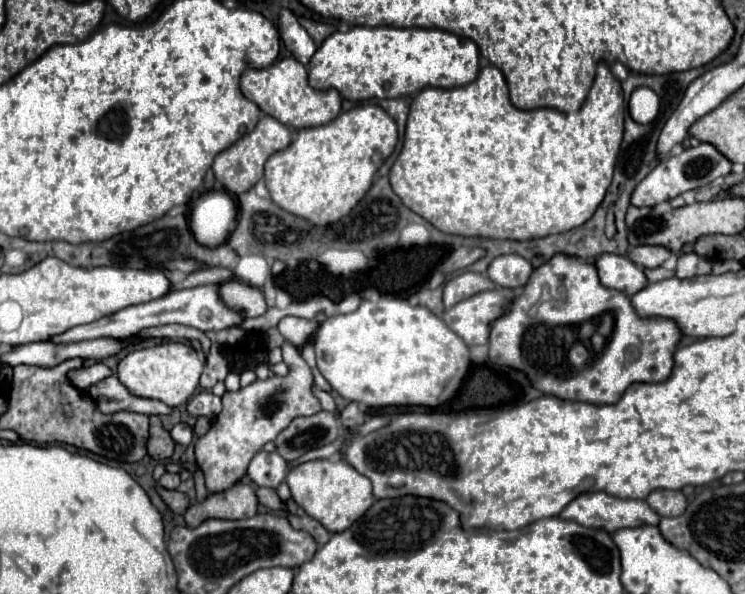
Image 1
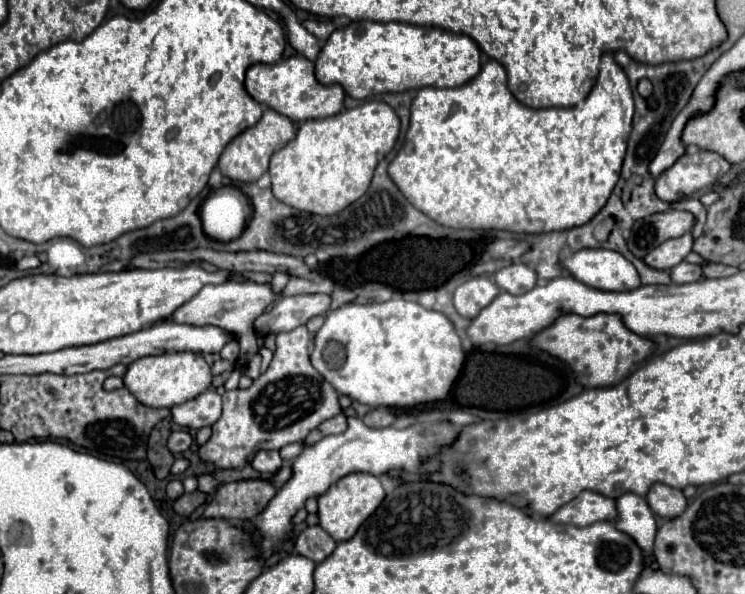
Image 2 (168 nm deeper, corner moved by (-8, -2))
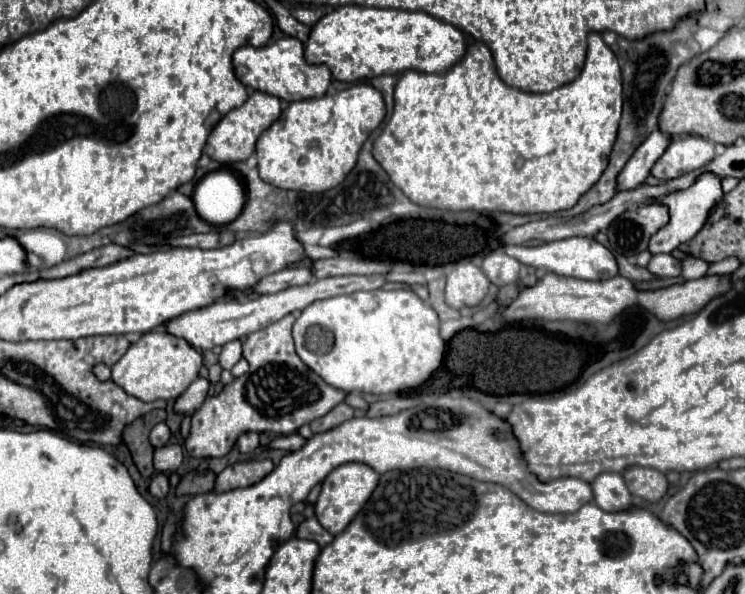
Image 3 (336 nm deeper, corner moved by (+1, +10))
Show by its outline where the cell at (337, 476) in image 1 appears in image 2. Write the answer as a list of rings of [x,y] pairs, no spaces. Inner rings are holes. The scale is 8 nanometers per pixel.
[[[365,472],[347,474],[317,498],[319,524],[321,524],[321,528],[325,528],[325,532],[329,532],[333,536],[333,540],[337,540],[337,542],[349,540],[357,532],[357,528],[377,510],[377,506],[383,502],[383,498],[385,498],[385,490],[377,476],[365,474]]]

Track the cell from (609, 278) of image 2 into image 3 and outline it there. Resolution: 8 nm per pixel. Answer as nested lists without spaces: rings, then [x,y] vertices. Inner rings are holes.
[[[566,238],[558,242],[546,242],[540,246],[506,246],[504,248],[510,256],[520,260],[526,266],[536,270],[544,270],[564,278],[580,278],[580,280],[608,280],[618,274],[616,260],[608,248],[604,248],[594,238]]]

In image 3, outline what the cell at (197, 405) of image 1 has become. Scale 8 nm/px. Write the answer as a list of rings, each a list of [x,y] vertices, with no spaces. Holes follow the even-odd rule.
[[[196,378],[190,384],[190,388],[176,400],[174,410],[180,414],[192,414],[194,410],[198,410],[208,394],[208,386],[210,386],[208,378]]]

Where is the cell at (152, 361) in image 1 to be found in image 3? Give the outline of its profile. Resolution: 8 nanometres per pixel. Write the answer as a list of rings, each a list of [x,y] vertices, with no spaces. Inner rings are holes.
[[[152,330],[130,344],[126,354],[112,366],[112,382],[144,402],[176,400],[198,378],[201,368],[200,352],[184,338],[176,338],[166,330]]]

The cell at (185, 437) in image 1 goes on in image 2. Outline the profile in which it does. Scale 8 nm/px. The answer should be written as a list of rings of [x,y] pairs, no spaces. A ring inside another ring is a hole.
[[[177,430],[177,432],[173,432],[169,436],[169,444],[167,446],[169,446],[169,450],[173,454],[181,454],[181,452],[189,450],[191,442],[193,442],[193,438],[191,438],[191,434],[187,430]]]

